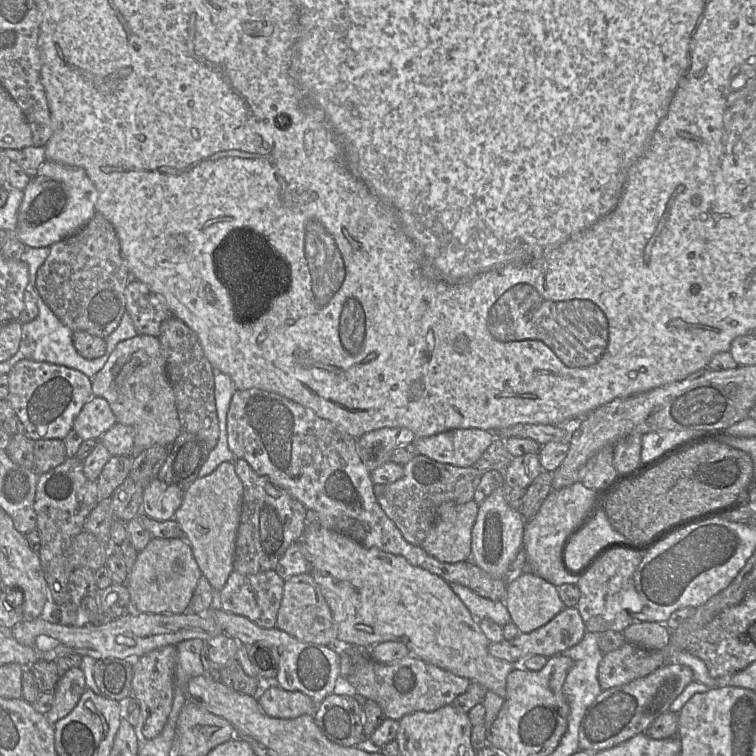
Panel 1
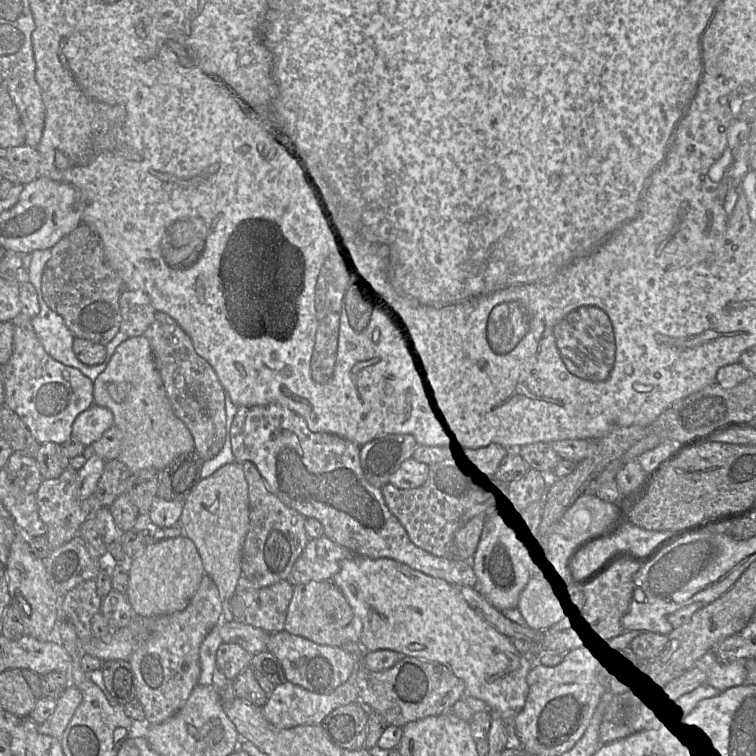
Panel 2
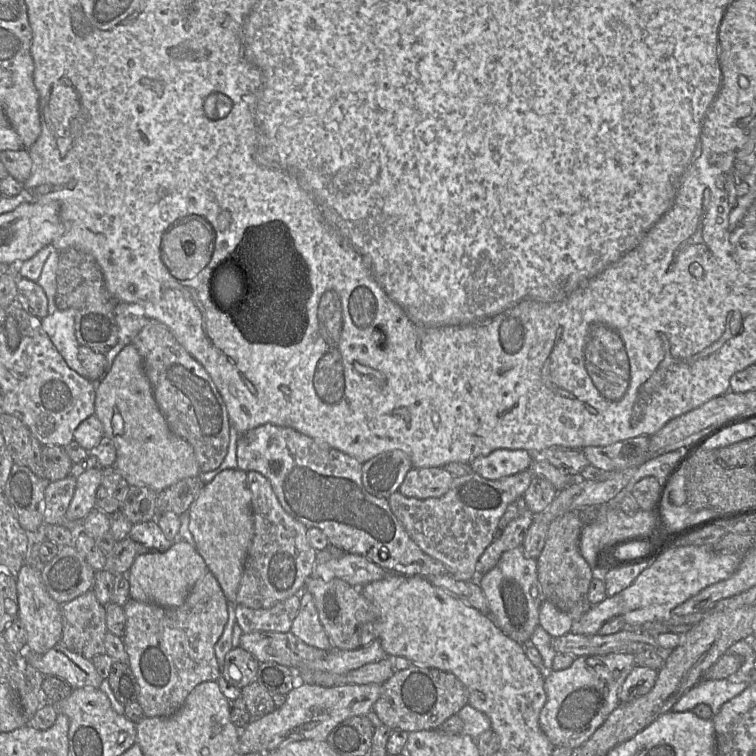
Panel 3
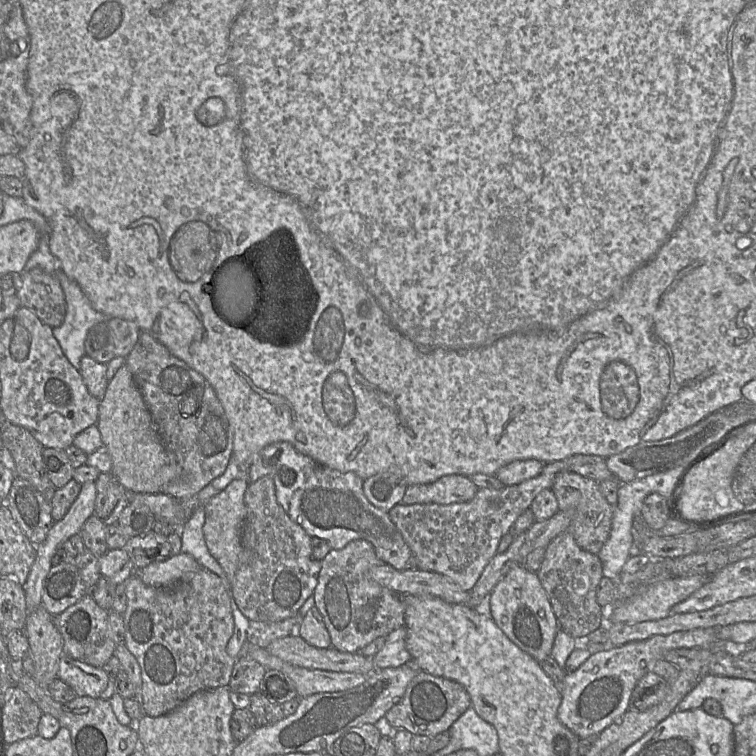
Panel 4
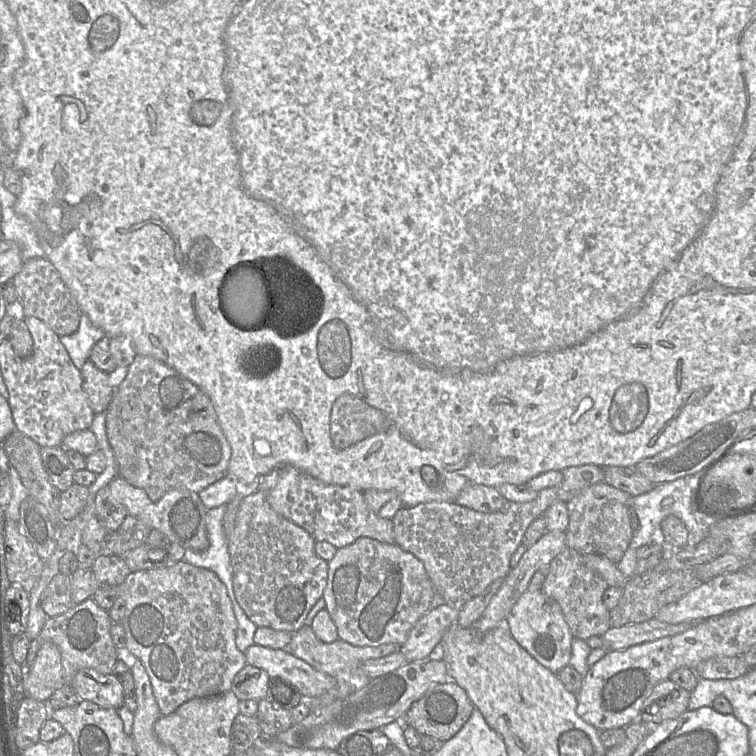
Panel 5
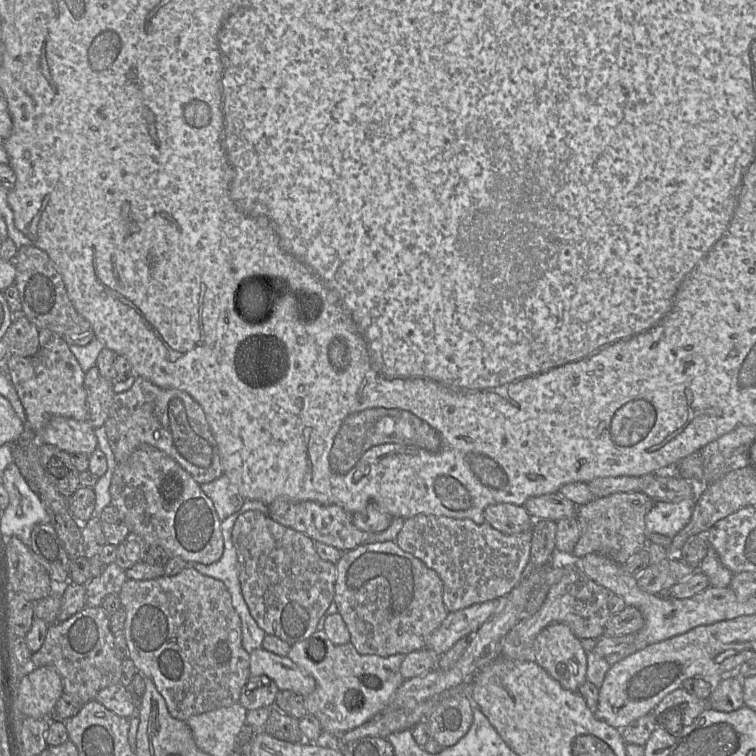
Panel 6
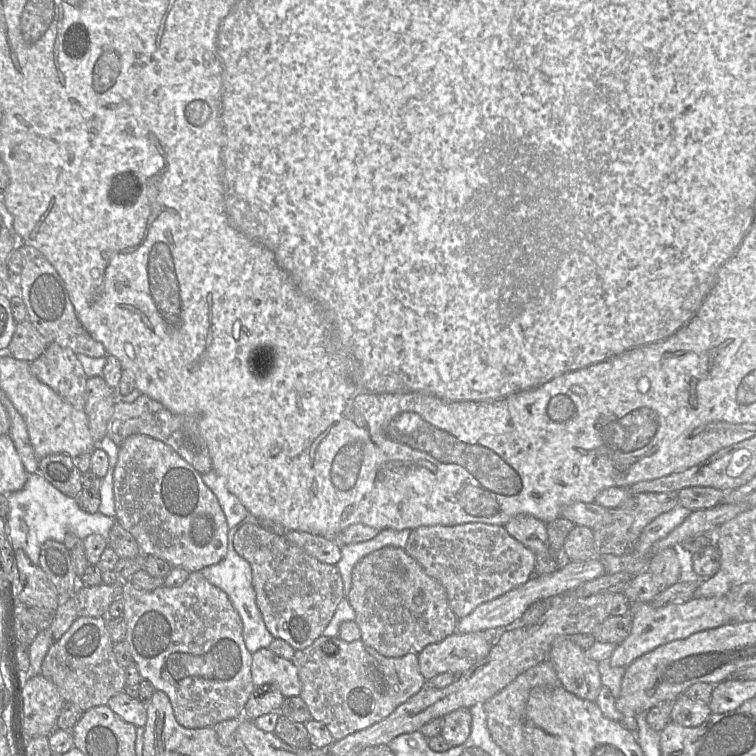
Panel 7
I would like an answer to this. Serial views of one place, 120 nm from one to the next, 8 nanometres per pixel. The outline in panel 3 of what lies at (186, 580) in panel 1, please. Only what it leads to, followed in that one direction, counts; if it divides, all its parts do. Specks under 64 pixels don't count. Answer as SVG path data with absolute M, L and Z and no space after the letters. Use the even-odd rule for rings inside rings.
M184 540L174 541L164 552L142 553L135 558L128 571L130 598L163 607L179 607L196 582L207 572L207 565L195 547Z

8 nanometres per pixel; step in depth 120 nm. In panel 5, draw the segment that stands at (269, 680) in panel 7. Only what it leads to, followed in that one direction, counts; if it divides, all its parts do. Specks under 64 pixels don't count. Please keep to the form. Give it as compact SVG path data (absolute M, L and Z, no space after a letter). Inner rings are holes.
M253 644L246 650L245 657L247 664L265 670L270 677L281 678L293 684L306 700L319 697L336 685L333 677L316 670L310 664L292 655L287 649L272 649Z

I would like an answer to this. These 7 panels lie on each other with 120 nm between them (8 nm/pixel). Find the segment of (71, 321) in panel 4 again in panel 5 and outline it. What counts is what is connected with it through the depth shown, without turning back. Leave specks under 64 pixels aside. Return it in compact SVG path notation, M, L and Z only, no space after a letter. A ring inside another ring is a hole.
M81 313L77 331L59 339L76 368L81 370L89 359L92 347L105 336L103 330L96 327L86 314Z

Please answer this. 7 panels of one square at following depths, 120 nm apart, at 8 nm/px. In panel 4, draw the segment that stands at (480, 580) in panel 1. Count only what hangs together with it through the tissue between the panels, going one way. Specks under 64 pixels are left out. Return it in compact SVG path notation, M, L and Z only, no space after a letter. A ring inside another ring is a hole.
M281 441L259 451L246 470L249 482L263 476L273 479L277 501L310 537L326 540L333 549L364 539L373 545L377 556L388 565L398 570L415 568L412 552L389 513L369 502L363 492L364 480L354 472L331 469L301 453L291 443Z

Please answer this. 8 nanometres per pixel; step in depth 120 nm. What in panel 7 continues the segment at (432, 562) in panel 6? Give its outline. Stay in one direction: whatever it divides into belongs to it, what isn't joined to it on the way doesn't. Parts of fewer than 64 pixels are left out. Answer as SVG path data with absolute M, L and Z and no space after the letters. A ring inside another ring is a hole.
M466 523L454 526L420 526L412 529L404 549L422 566L427 575L444 587L449 607L458 619L470 614L477 606L526 583L534 575L535 553L500 525Z

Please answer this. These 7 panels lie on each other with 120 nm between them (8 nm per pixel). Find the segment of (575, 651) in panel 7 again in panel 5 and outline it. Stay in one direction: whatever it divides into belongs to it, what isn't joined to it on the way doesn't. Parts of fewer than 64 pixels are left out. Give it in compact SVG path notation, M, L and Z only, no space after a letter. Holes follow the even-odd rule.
M542 590L524 592L507 615L504 625L515 641L553 674L569 665L573 636L559 604Z

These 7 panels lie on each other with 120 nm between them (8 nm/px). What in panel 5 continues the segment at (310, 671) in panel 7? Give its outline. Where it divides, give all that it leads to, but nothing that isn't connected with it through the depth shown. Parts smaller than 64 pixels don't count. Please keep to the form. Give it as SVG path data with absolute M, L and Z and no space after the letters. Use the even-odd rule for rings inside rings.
M304 625L300 630L293 633L287 650L295 657L310 664L316 670L336 680L336 685L333 689L319 697L309 699L311 711L314 707L323 707L363 688L370 681L370 678L362 670L362 663L369 659L382 658L395 653L399 651L399 647L392 643L382 644L376 647L360 647L351 645L340 639L332 643L324 643L315 635L310 626Z

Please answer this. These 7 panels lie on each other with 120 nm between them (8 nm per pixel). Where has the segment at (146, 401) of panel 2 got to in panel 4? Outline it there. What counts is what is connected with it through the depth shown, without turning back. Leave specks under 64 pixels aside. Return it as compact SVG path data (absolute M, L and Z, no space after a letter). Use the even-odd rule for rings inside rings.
M126 364L121 366L109 381L106 393L99 402L99 417L96 423L102 443L108 448L112 459L112 473L128 492L161 493L162 486L176 478L176 462L165 449L151 414L137 388Z

